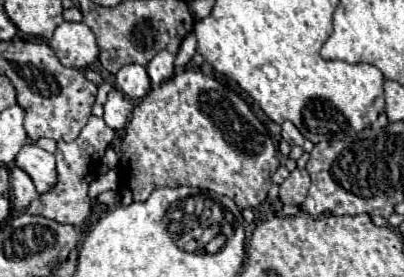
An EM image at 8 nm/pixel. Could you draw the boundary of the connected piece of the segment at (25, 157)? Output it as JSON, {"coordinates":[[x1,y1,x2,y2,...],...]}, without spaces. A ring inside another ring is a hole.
{"coordinates":[[26,143,16,155,16,165,32,177,38,193,46,193,56,185,56,159,38,145]]}

